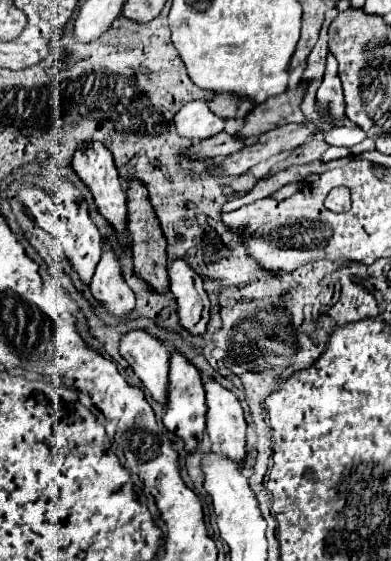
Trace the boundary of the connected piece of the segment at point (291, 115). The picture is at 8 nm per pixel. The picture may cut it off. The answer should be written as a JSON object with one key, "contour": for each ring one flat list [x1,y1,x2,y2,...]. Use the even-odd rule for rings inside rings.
{"contour":[[300,81,294,89,284,91,280,97,270,97,268,103,256,105,248,117,246,125,238,131,238,137,258,137,270,129,276,129,284,123,302,123,306,117,300,111,300,103,306,95,308,81]]}

